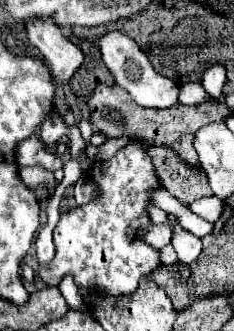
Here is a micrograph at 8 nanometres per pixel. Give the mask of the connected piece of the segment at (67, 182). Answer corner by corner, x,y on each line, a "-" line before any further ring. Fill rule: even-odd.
70,157
64,161
64,179
60,183
62,189
72,187
82,177
82,163
84,163
82,157

